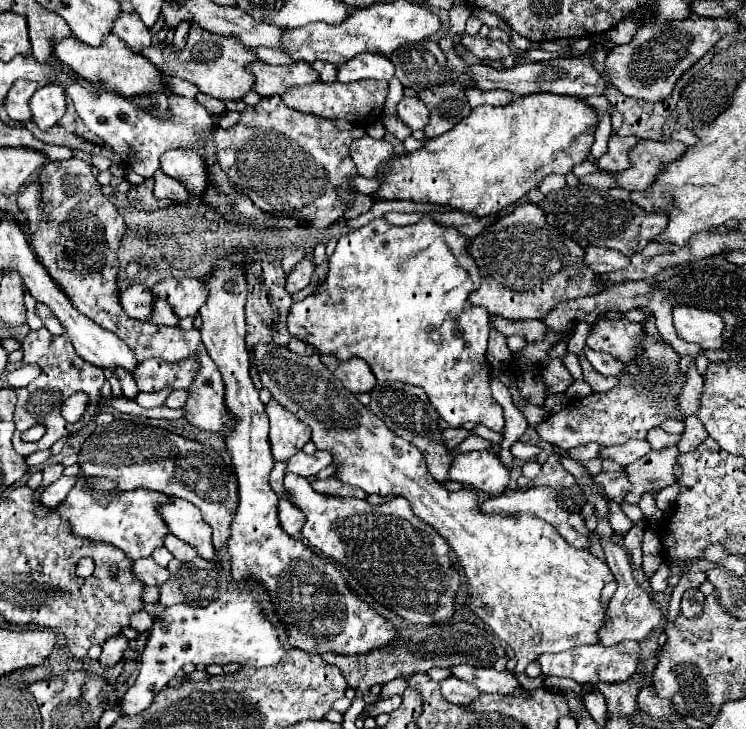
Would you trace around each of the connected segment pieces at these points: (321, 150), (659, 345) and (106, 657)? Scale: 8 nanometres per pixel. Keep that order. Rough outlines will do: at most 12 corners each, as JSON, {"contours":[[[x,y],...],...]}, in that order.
{"contours":[[[263,96],[217,164],[273,216],[325,228],[365,134]],[[643,332],[617,386],[535,426],[565,450],[685,420],[681,356]],[[125,636],[103,644],[101,666],[115,666],[129,646]]]}

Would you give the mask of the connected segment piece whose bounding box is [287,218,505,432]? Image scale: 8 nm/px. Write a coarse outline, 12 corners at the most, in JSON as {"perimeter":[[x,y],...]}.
{"perimeter":[[339,238],[291,336],[495,432],[467,238]]}

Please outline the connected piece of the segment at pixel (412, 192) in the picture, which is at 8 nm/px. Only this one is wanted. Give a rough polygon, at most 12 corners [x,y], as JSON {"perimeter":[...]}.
{"perimeter":[[479,106],[377,170],[373,198],[471,216],[591,150],[595,110]]}

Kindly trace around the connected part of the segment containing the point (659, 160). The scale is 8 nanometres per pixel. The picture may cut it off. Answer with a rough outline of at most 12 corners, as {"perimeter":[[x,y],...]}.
{"perimeter":[[639,140],[619,174],[587,174],[599,190],[647,190],[659,168],[685,152],[681,142]]}

